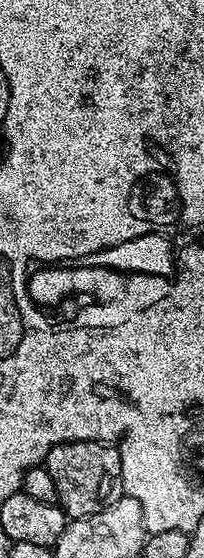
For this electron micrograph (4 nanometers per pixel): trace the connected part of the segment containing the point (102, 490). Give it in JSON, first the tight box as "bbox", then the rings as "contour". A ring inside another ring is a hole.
{"bbox":[43,442,122,519],"contour":[[[64,442],[47,452],[43,463],[55,484],[57,505],[70,519],[86,518],[122,497],[121,457],[116,445],[103,442]]]}

